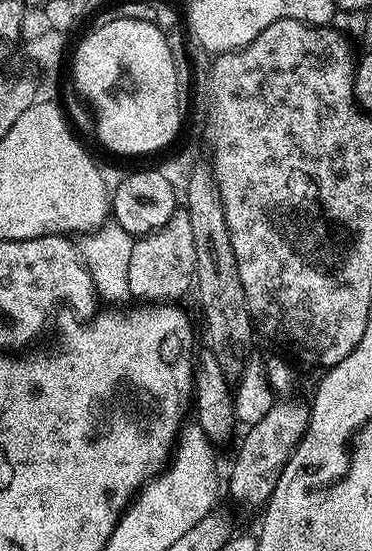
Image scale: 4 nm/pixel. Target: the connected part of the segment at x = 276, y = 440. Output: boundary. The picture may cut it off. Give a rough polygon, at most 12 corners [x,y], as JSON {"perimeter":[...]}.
{"perimeter":[[273,401],[232,462],[228,494],[263,507],[310,406]]}

